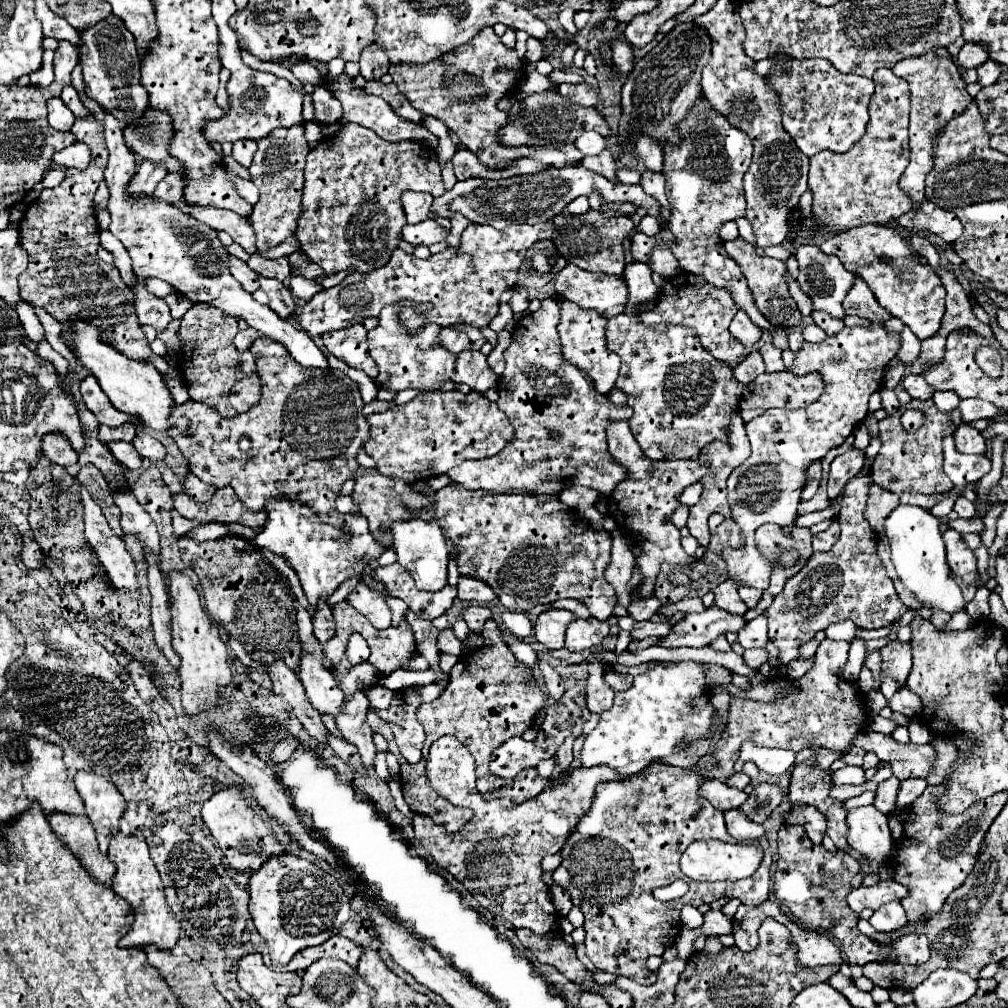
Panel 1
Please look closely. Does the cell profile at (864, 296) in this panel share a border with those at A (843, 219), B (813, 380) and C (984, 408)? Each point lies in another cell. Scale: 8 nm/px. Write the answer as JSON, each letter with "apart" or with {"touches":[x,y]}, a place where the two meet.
{"A":"apart","B":"apart","C":"apart"}

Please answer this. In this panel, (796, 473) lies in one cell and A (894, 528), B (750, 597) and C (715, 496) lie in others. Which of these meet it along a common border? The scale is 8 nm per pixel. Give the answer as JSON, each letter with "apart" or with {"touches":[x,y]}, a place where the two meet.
{"A":"apart","B":{"touches":[750,587]},"C":{"touches":[735,468]}}

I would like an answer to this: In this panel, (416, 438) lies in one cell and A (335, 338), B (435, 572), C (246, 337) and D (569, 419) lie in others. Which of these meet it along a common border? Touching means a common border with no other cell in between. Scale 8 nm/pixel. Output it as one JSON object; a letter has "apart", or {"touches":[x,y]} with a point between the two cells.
{"A":"apart","B":"apart","C":"apart","D":{"touches":[497,452]}}

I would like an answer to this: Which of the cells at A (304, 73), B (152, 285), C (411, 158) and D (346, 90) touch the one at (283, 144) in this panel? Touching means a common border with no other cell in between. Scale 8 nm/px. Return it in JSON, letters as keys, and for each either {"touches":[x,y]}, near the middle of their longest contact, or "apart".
{"A":"apart","B":"apart","C":{"touches":[301,191]},"D":"apart"}

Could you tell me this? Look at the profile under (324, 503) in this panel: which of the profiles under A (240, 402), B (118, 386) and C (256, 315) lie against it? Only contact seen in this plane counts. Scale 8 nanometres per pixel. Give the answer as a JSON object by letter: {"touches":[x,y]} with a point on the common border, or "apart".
{"A":{"touches":[259,396]},"B":{"touches":[170,421]},"C":{"touches":[292,356]}}

